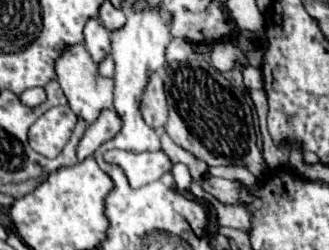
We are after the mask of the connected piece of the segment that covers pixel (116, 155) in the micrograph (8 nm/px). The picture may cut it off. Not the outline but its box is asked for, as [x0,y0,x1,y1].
[104,150,174,188]

